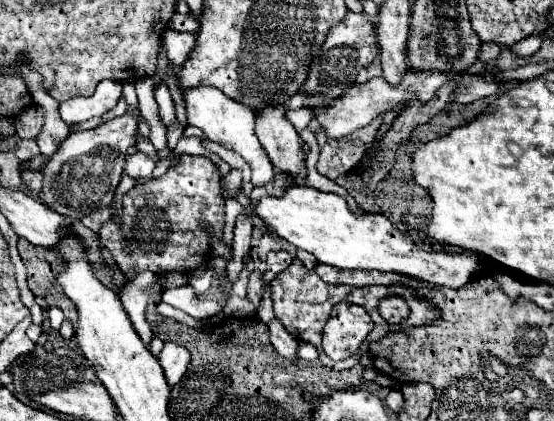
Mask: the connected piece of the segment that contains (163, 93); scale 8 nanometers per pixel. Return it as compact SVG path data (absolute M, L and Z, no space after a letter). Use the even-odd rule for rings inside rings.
M161 83L159 89L155 91L155 99L157 99L157 105L159 105L159 111L161 111L161 117L163 117L163 123L169 125L175 121L175 105L173 105L173 99L167 91L167 85Z

